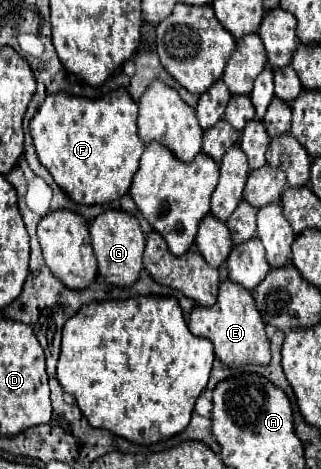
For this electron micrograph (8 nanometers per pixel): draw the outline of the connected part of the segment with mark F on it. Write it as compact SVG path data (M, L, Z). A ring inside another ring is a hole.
M124 87L102 99L52 93L30 121L30 135L40 163L50 171L56 185L82 205L100 205L128 193L144 145L136 129L138 105Z

